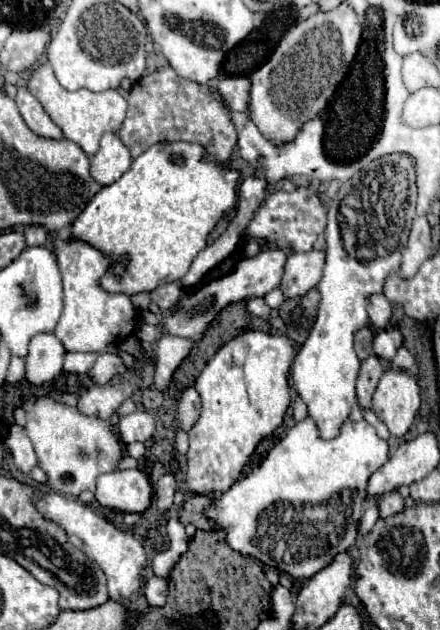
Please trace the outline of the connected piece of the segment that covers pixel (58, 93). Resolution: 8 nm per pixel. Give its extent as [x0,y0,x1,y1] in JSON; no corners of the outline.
[27,64,127,156]

